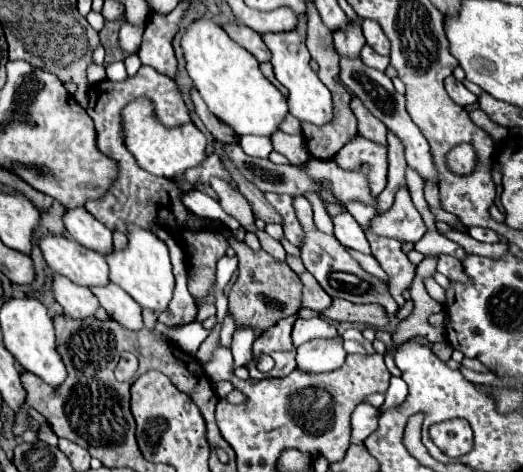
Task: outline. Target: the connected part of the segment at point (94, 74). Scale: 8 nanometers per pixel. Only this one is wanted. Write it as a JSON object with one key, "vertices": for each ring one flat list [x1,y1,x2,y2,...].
{"vertices":[[93,62,87,70,87,78,92,85,98,84,105,79,105,67]]}

